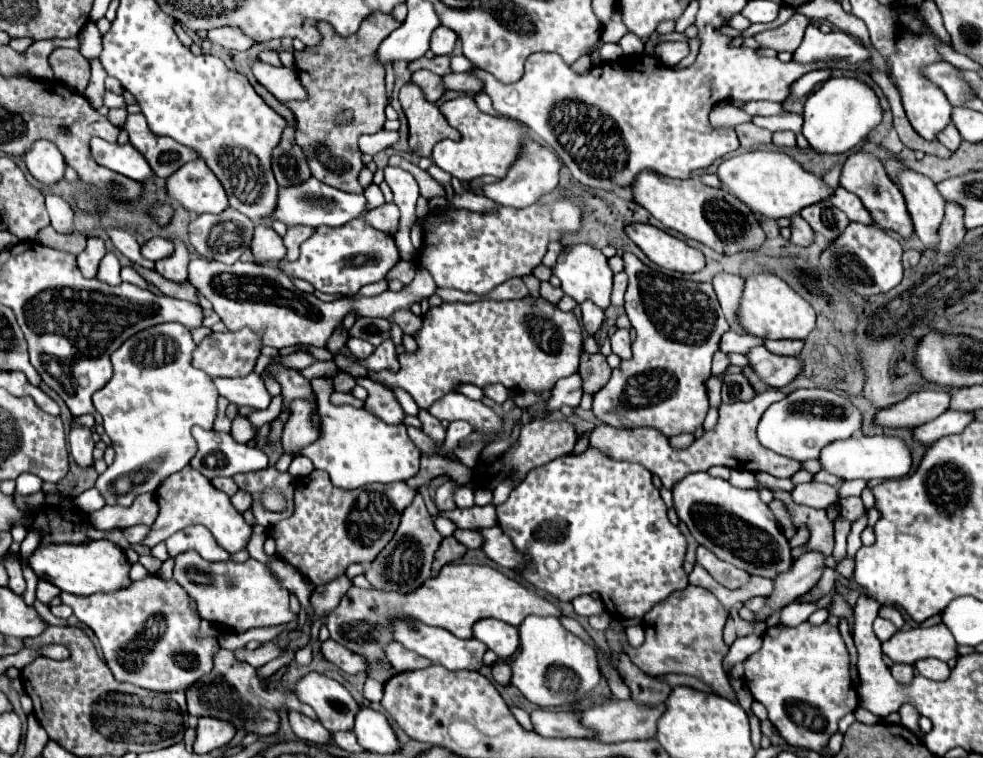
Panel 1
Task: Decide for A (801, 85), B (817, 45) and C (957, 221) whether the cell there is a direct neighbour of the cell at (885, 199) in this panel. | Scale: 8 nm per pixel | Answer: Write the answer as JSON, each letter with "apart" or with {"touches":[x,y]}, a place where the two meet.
{"A":"apart","B":"apart","C":"apart"}

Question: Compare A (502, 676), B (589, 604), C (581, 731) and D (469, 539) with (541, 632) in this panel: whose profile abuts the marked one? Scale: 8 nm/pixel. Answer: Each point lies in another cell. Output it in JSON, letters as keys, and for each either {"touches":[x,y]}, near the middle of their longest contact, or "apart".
{"A":{"touches":[511,672]},"B":"apart","C":{"touches":[549,708]},"D":"apart"}

